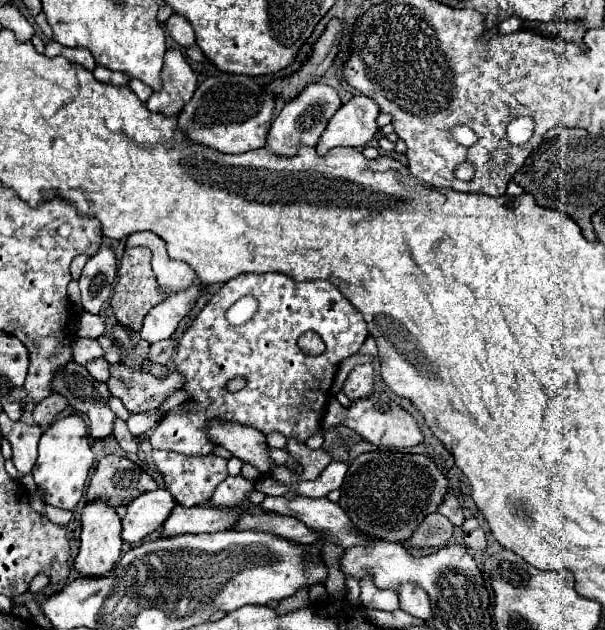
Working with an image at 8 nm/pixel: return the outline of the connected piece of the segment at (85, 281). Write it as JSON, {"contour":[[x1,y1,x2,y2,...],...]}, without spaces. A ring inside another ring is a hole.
{"contour":[[101,246,99,252,87,260,79,280,81,304,85,312,99,314,103,302,107,302,113,294,115,276,117,276,117,258,109,246]]}

